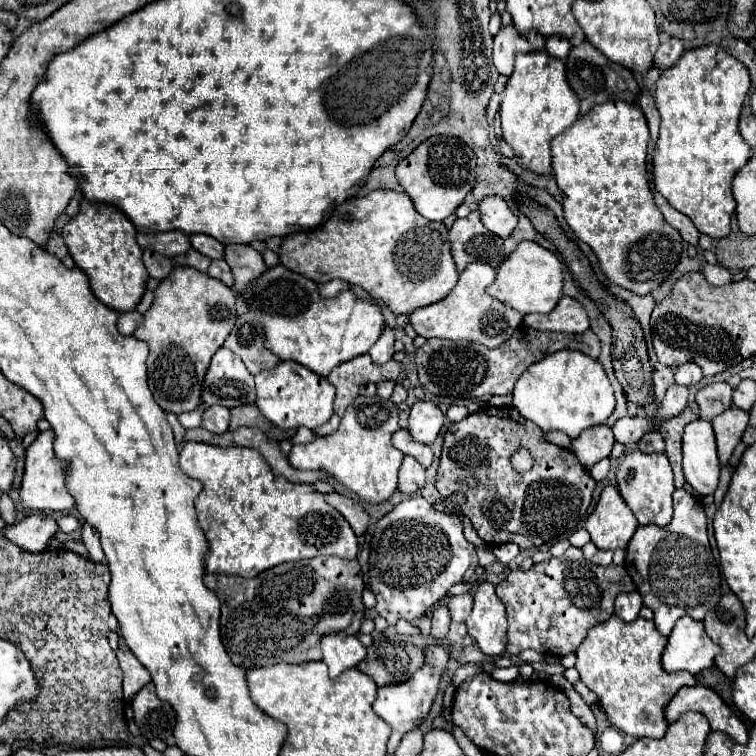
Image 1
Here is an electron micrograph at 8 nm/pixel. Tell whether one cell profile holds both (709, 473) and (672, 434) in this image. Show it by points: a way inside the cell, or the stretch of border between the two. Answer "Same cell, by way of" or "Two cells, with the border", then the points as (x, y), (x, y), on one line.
Two cells, with the border (686, 482), (682, 469), (683, 432), (685, 426), (687, 426), (689, 422), (694, 422), (695, 420), (700, 419)

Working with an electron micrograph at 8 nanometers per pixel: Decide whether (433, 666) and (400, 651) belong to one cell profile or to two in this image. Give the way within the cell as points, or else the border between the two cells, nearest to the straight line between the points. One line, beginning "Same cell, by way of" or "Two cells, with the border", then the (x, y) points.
Two cells, with the border (378, 687), (402, 684), (409, 680), (409, 678), (413, 676), (413, 674), (423, 665), (423, 650)

